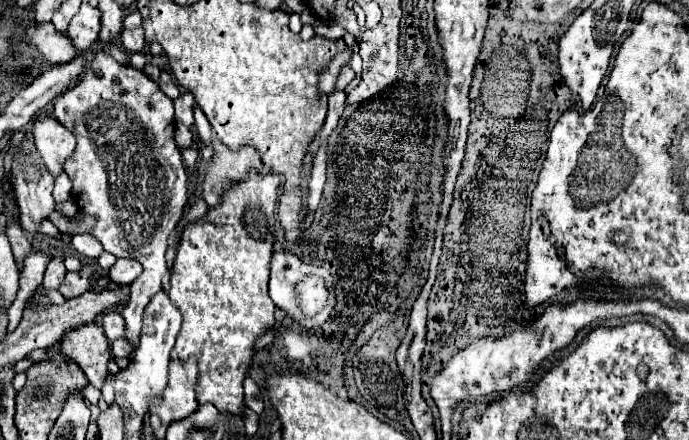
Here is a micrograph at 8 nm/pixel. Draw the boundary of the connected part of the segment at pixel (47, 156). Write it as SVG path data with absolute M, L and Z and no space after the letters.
M38 114L32 124L32 134L48 170L52 172L52 176L58 176L66 158L74 152L74 134L64 128L52 114Z

